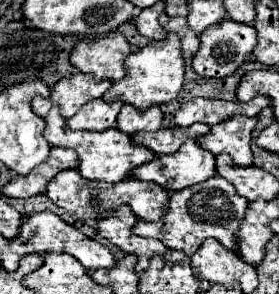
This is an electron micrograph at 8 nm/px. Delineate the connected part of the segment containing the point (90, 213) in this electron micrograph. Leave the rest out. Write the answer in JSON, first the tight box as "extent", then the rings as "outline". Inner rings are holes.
{"extent":[47,169,169,221],"outline":[[[67,169],[57,173],[47,185],[47,197],[69,215],[81,221],[101,221],[103,217],[113,215],[121,205],[129,205],[133,213],[143,221],[159,221],[169,211],[169,193],[157,183],[145,183],[139,179],[125,179],[123,183],[103,183],[89,181],[79,175],[77,169]]]}

